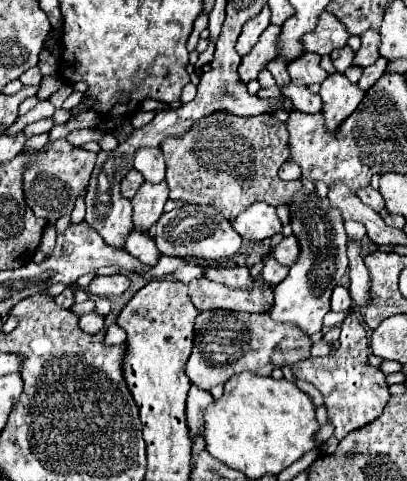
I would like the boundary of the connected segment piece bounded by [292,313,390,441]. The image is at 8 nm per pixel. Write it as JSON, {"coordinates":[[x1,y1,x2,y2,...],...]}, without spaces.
{"coordinates":[[350,313,342,323,340,345,336,353,326,357,310,357,292,367,298,379,306,379,324,395,324,407,328,411,328,423,334,425,334,437,340,441,348,433,376,421,388,405,390,391,386,377,380,369,368,363,368,337,360,319]]}

